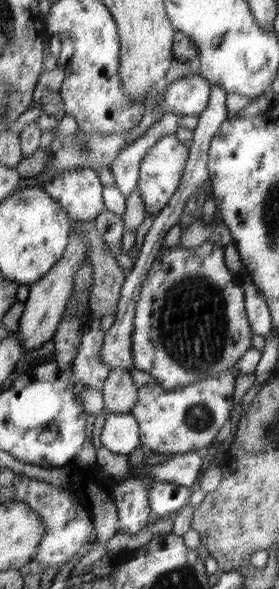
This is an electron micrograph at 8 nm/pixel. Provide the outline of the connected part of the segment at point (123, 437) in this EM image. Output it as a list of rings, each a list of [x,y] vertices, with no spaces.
[[[131,412],[107,413],[100,440],[113,453],[129,455],[137,450],[142,445],[135,416]]]

